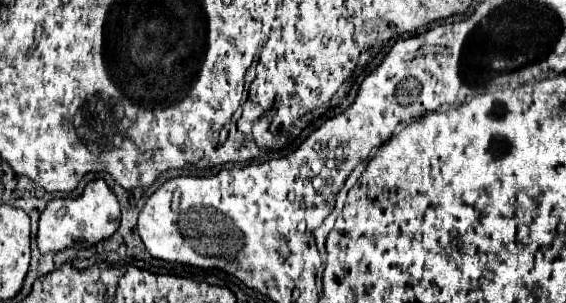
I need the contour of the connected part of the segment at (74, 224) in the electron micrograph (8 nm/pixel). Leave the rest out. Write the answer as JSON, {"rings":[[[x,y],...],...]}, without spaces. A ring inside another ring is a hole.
{"rings":[[[97,178],[85,186],[85,192],[77,198],[55,198],[47,204],[39,220],[37,246],[45,252],[61,252],[65,248],[93,246],[101,240],[111,238],[121,222],[121,208],[117,196],[109,190],[105,180]]]}

